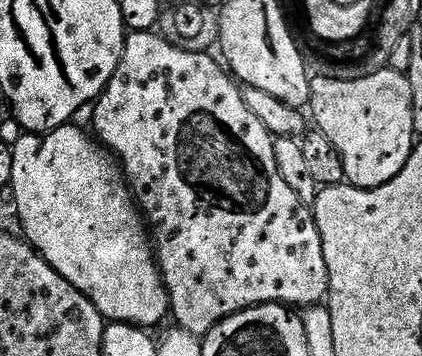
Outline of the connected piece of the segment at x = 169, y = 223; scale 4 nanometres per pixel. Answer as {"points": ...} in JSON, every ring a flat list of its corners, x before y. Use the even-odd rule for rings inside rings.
{"points":[[129,32,124,42,124,54,120,65,96,101,97,110,91,122,97,129,95,132,98,134,99,140,118,158,137,206,143,210,151,224,152,221,156,224,154,256,159,264,164,285,168,289,170,313,173,318,176,316,175,324,199,338,203,338,204,334,210,332,222,319,243,309,249,309,255,305,274,304,307,307,321,304,328,295,326,255,322,251,322,235,316,226,313,210,302,204,298,195,294,195,294,191,290,191,286,179,282,179,274,155,276,142,273,135,246,103,241,86,233,80,229,70,223,64,221,65,208,53,195,53,174,47,159,32]]}

